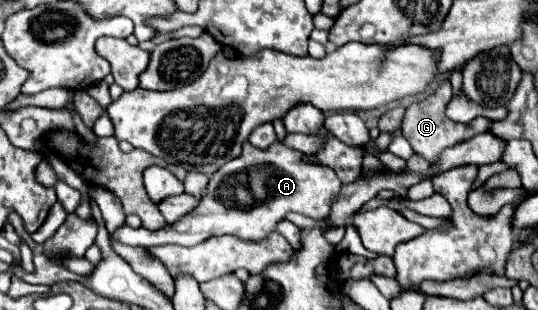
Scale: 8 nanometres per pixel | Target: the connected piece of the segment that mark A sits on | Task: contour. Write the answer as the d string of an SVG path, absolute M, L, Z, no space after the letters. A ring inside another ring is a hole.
M276 141L266 149L258 149L252 143L242 145L240 157L224 163L208 183L206 195L200 199L198 207L172 225L158 231L132 229L128 225L120 227L112 237L126 245L184 245L192 247L202 243L212 235L236 235L248 241L260 241L264 235L276 229L278 221L286 213L296 211L312 219L324 219L330 213L332 199L340 191L340 179L326 165L310 165L302 159L302 153Z

